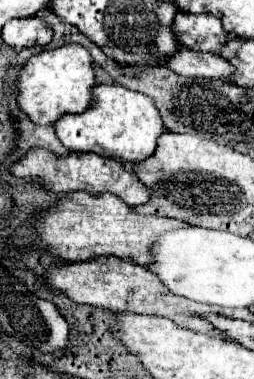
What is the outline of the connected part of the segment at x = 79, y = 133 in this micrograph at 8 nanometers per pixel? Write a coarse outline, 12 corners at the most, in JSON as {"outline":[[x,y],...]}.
{"outline":[[118,84],[54,124],[72,152],[142,162],[164,132],[154,102]]}

